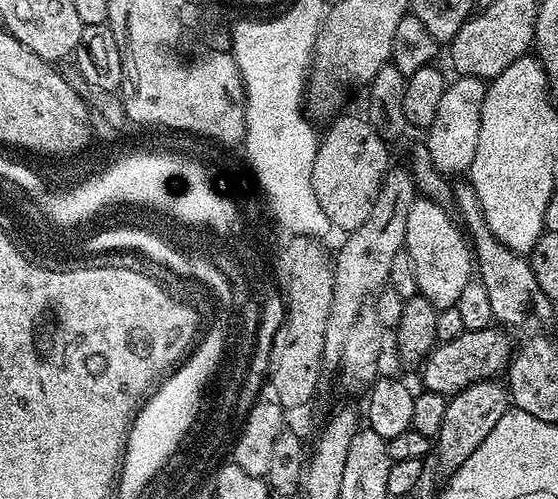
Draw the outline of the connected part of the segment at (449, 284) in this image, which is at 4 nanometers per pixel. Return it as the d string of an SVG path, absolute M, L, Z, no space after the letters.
M421 196L415 197L412 208L408 208L404 249L412 260L412 272L416 272L418 294L427 298L439 311L449 306L457 306L460 292L464 292L464 288L468 288L472 280L471 243L460 229L459 223L450 217L447 210Z

